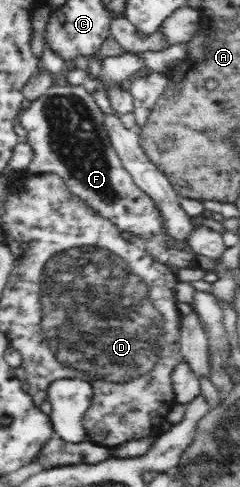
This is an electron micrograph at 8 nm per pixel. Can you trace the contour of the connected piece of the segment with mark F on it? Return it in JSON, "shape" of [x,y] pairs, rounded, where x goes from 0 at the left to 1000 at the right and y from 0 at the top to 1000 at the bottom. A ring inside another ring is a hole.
{"shape":[[[342,172],[229,175],[79,230],[67,251],[117,271],[113,294],[138,306],[138,326],[108,355],[250,361],[283,388],[417,444],[463,452],[508,476],[571,480],[604,515],[650,538],[725,556],[825,546],[813,520],[738,505],[758,495],[733,495],[683,474],[658,421],[558,376],[550,359],[508,341],[500,322],[454,292],[433,232],[392,205],[396,197],[371,193]]]}

